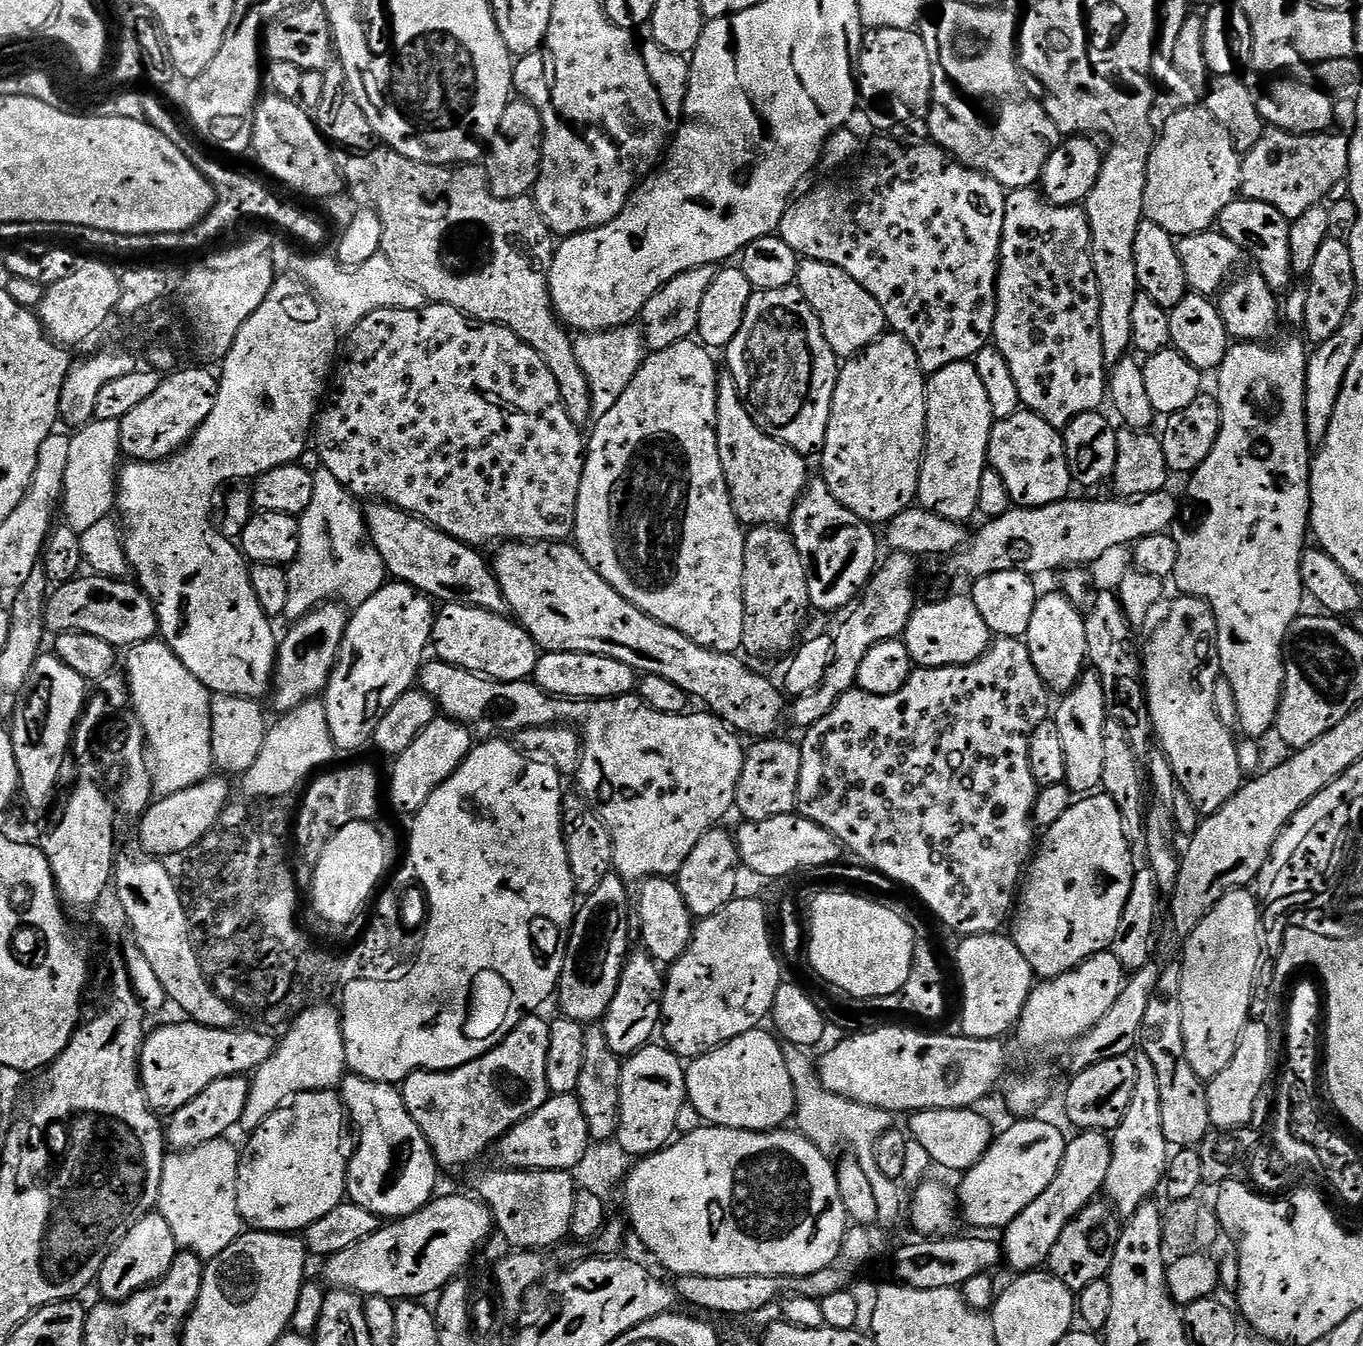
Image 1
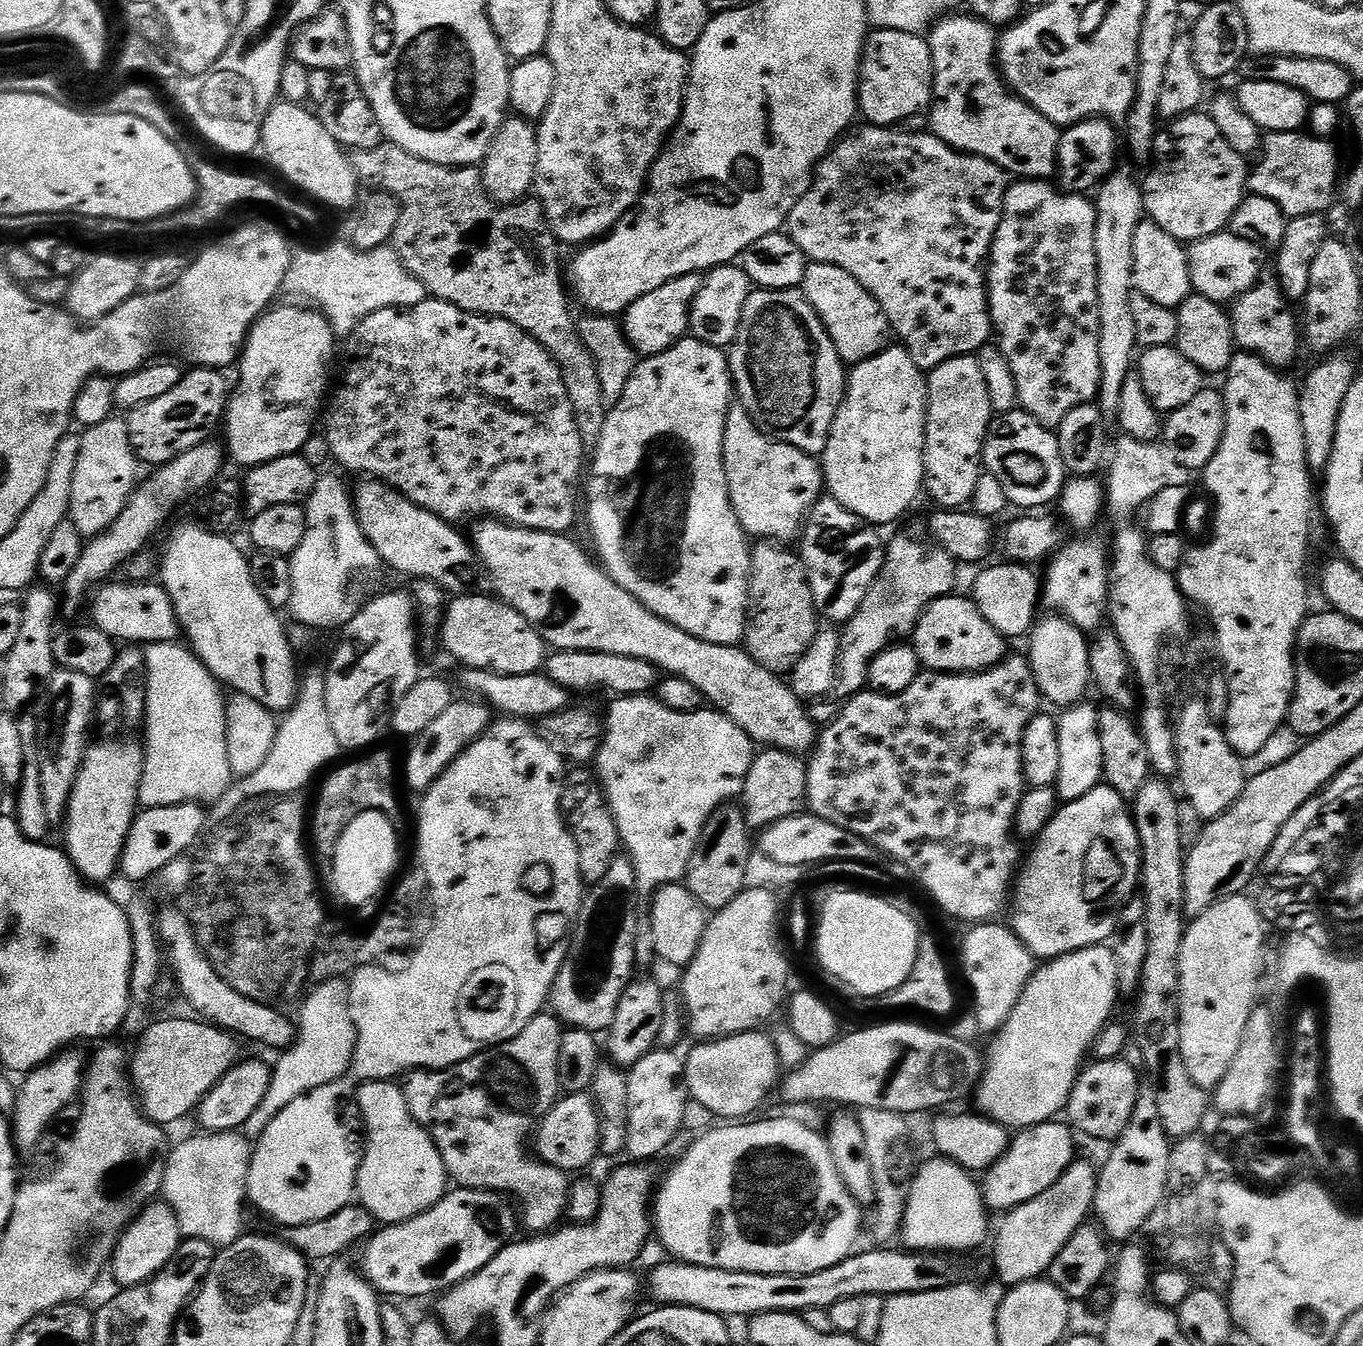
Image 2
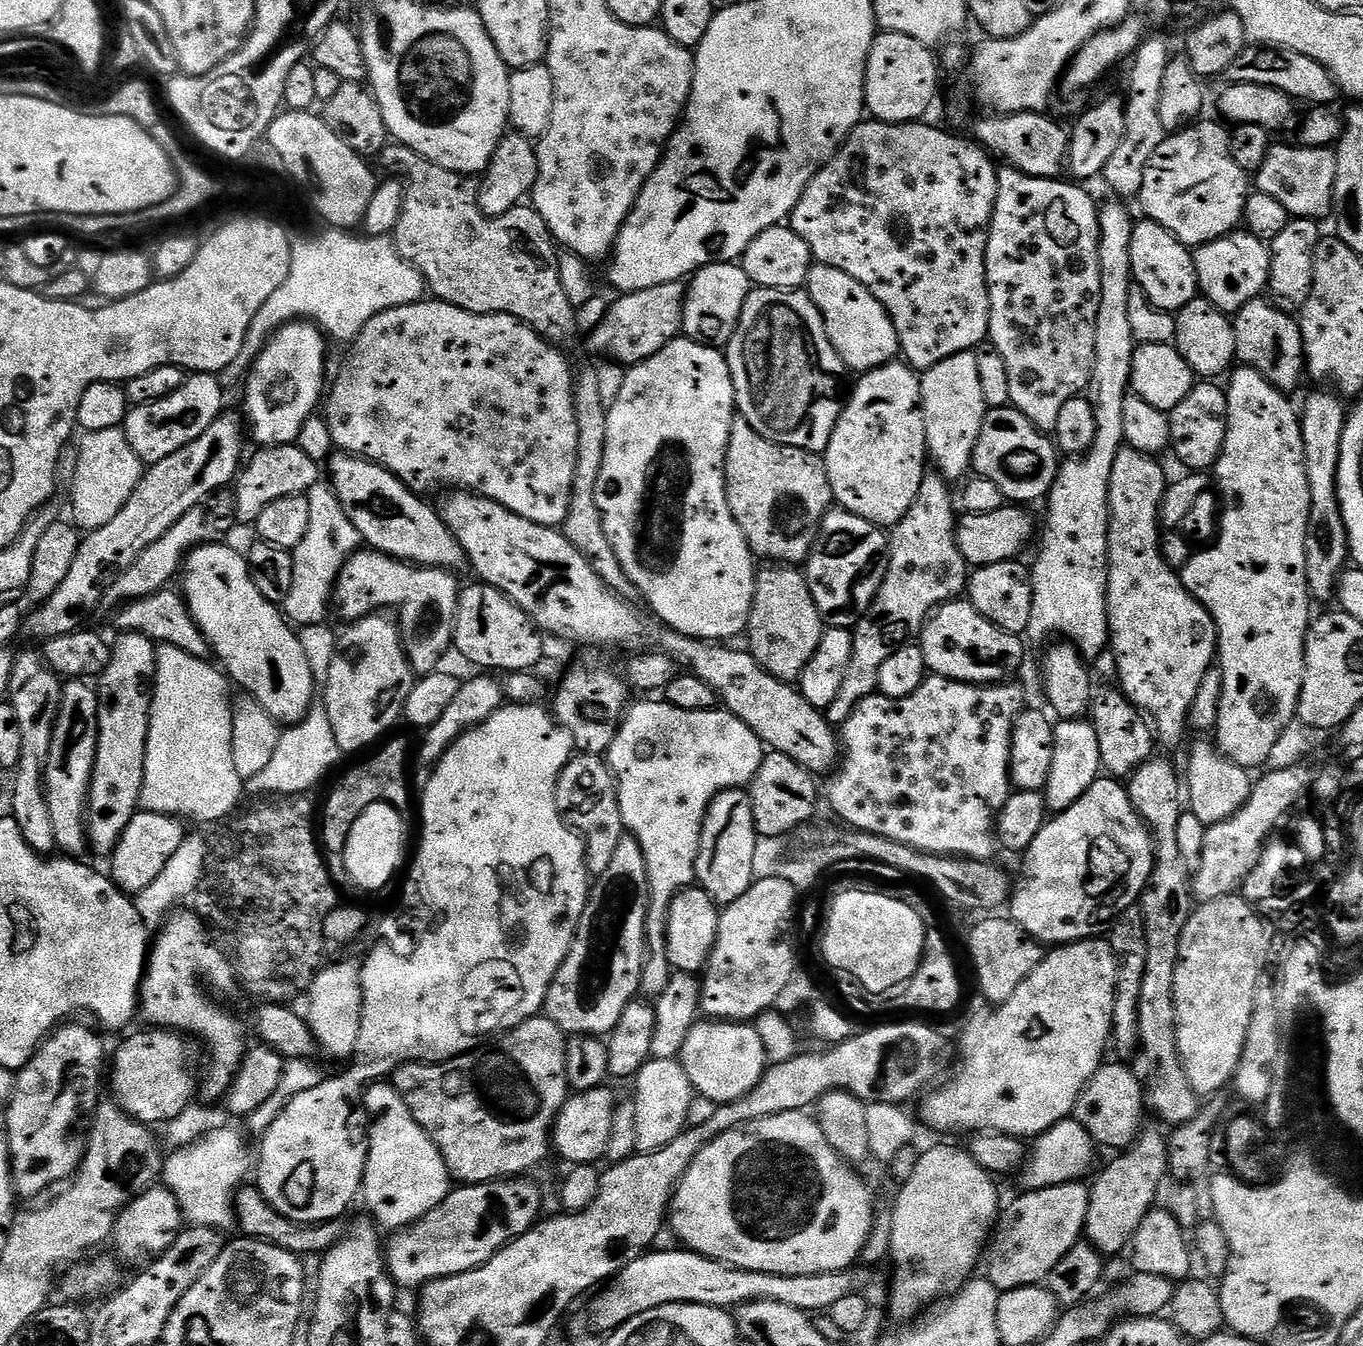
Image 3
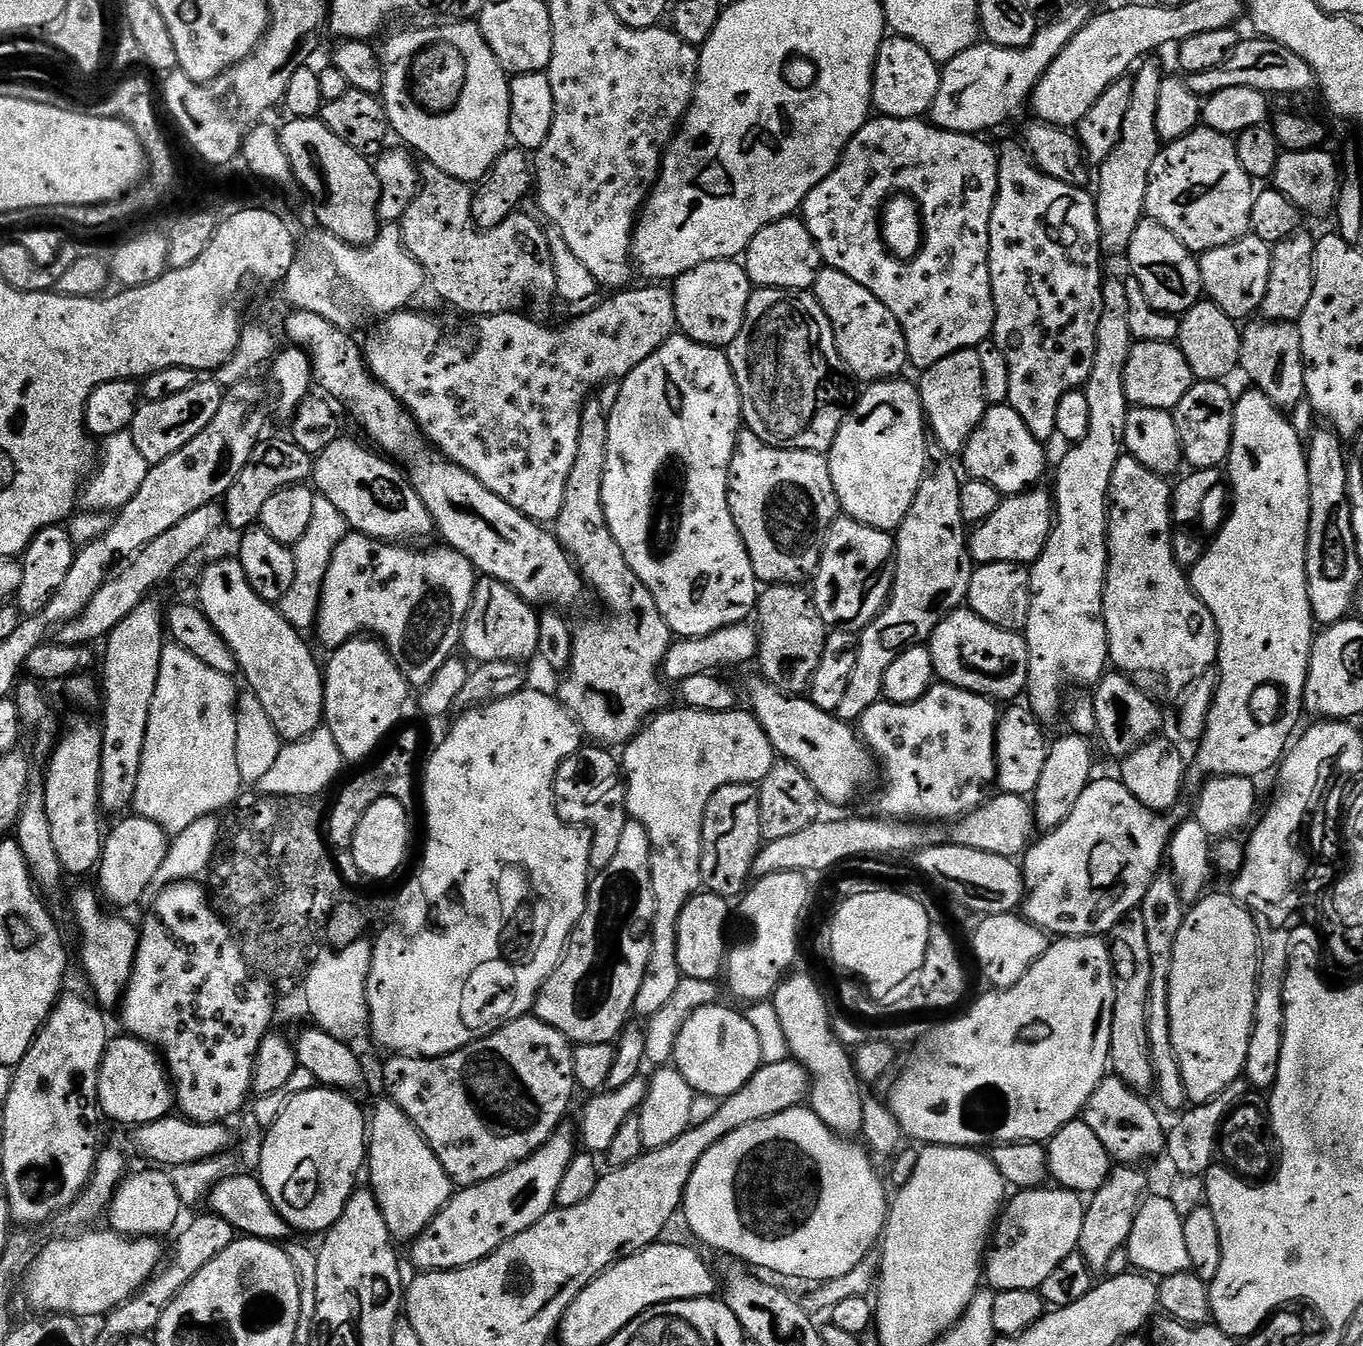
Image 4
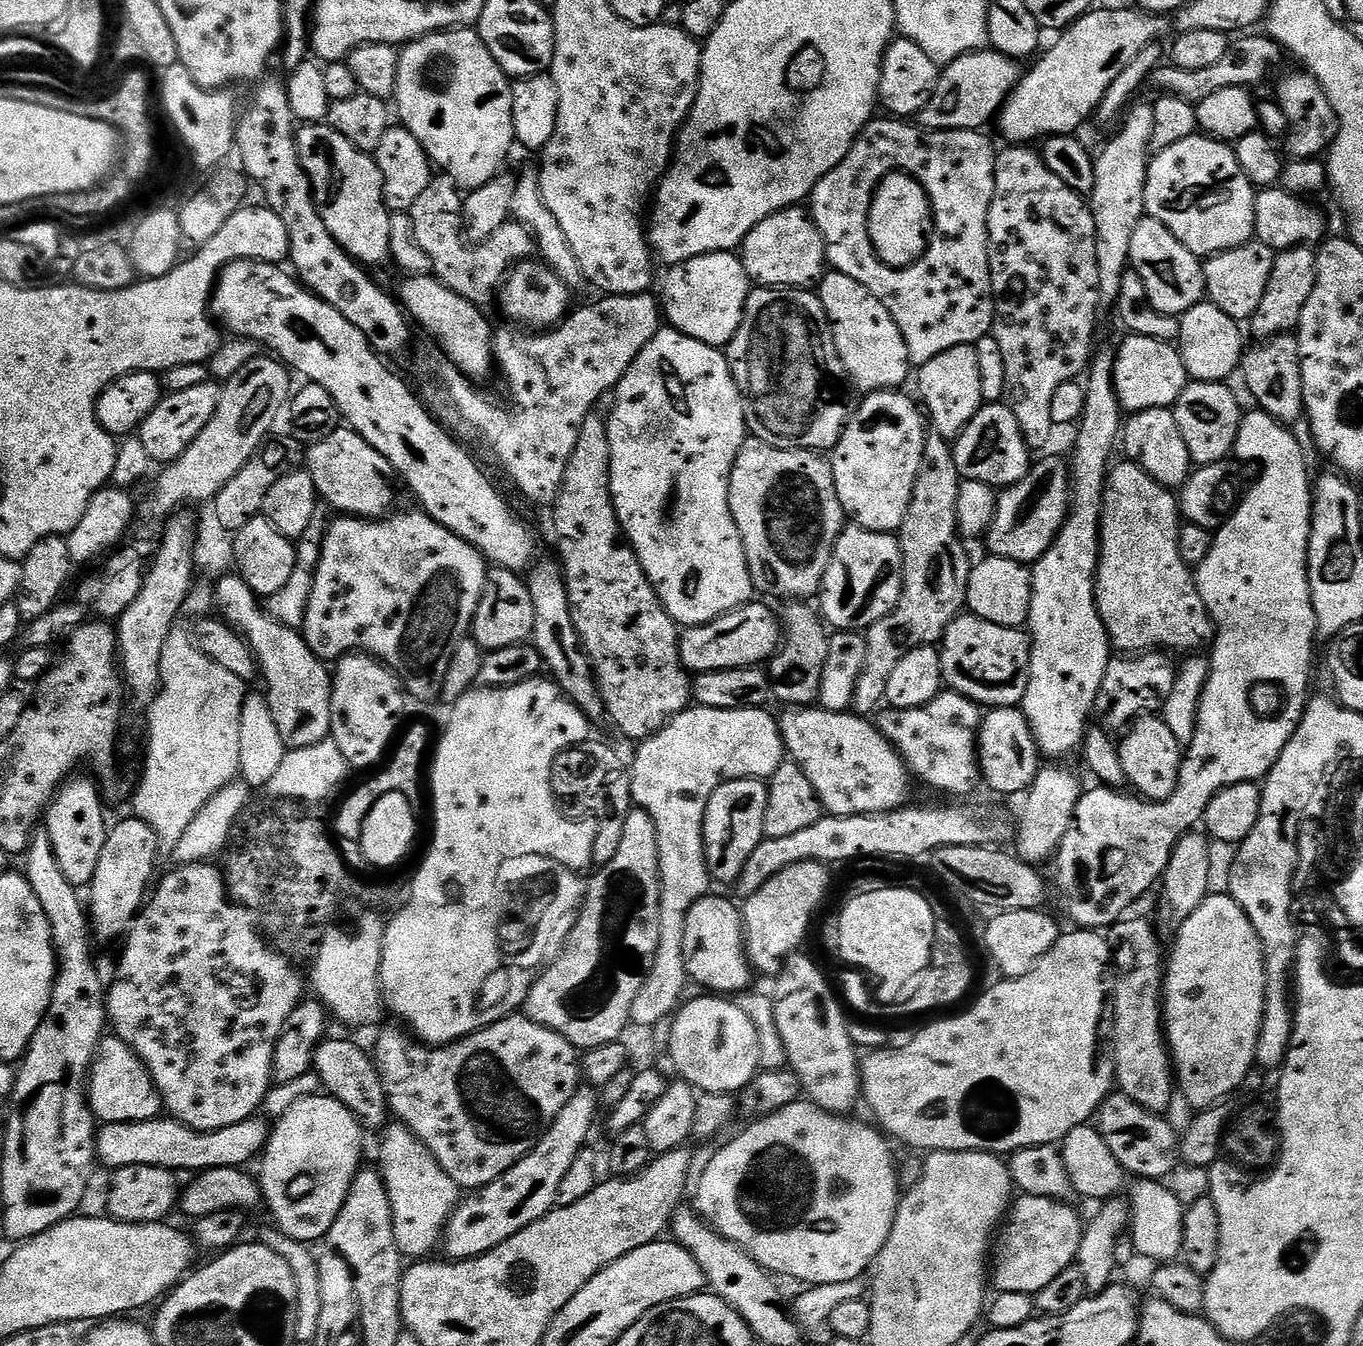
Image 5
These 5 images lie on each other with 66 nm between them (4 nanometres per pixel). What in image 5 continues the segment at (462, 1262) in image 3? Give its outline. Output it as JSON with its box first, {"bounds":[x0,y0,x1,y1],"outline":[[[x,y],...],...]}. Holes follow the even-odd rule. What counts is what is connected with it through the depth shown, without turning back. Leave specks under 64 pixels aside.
{"bounds":[442,1087,598,1261],"outline":[[[591,1087],[577,1088],[574,1098],[566,1102],[562,1114],[558,1114],[558,1118],[528,1155],[503,1172],[497,1180],[484,1188],[475,1189],[459,1201],[442,1237],[442,1248],[452,1255],[449,1257],[453,1261],[475,1260],[478,1256],[484,1256],[526,1226],[543,1220],[547,1212],[557,1207],[558,1186],[562,1186],[566,1170],[570,1170],[570,1166],[574,1166],[574,1162],[585,1151],[584,1143],[596,1120],[596,1104],[598,1108],[598,1096]]]}

